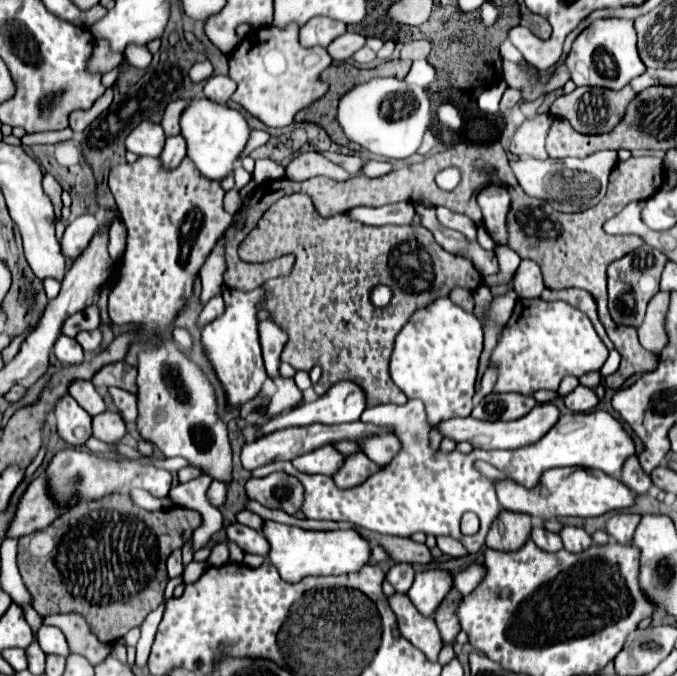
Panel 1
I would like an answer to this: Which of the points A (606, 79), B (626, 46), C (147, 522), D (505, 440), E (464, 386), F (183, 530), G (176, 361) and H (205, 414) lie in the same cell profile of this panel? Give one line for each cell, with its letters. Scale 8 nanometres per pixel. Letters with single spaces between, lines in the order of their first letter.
A B
C F
D
E
G H

